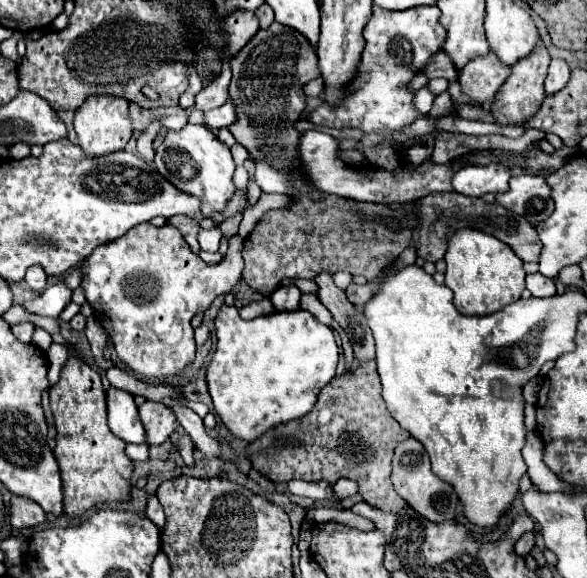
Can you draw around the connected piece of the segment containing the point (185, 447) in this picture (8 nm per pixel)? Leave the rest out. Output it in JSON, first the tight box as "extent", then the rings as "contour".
{"extent":[176,435,194,465],"contour":[[[182,435],[182,437],[178,439],[176,449],[178,449],[178,453],[182,455],[182,459],[184,459],[184,463],[186,463],[186,465],[194,465],[194,459],[192,459],[194,445],[192,445],[192,441],[190,441],[190,437],[188,437],[188,435]]]}

